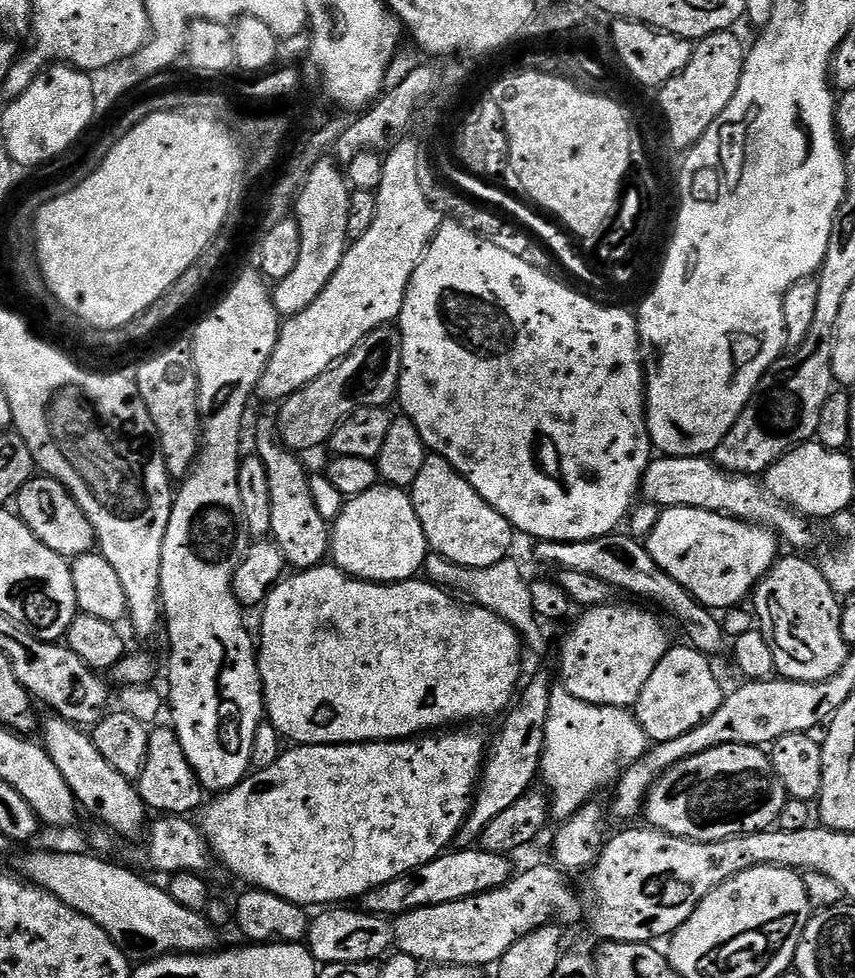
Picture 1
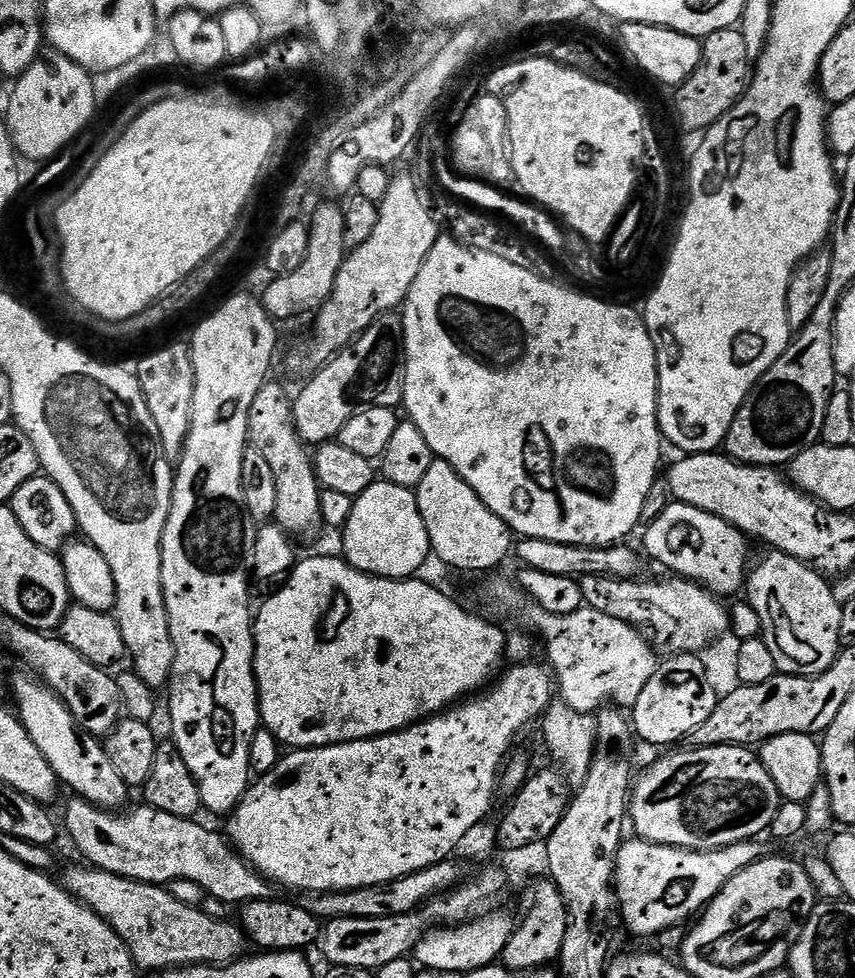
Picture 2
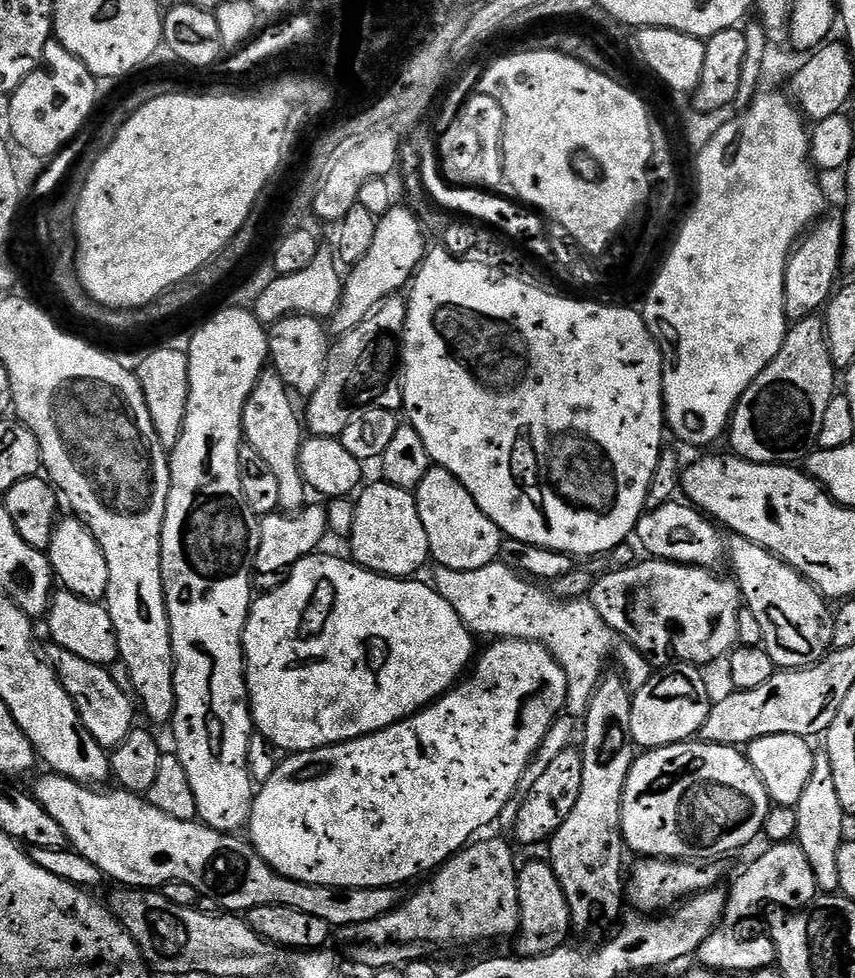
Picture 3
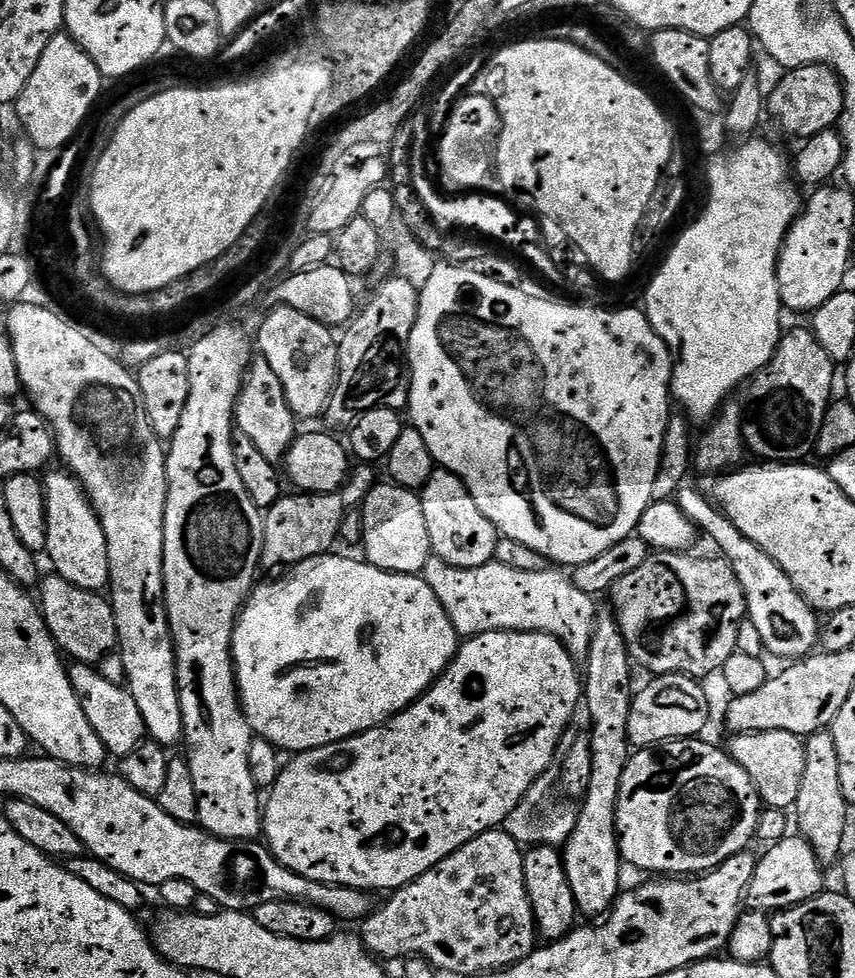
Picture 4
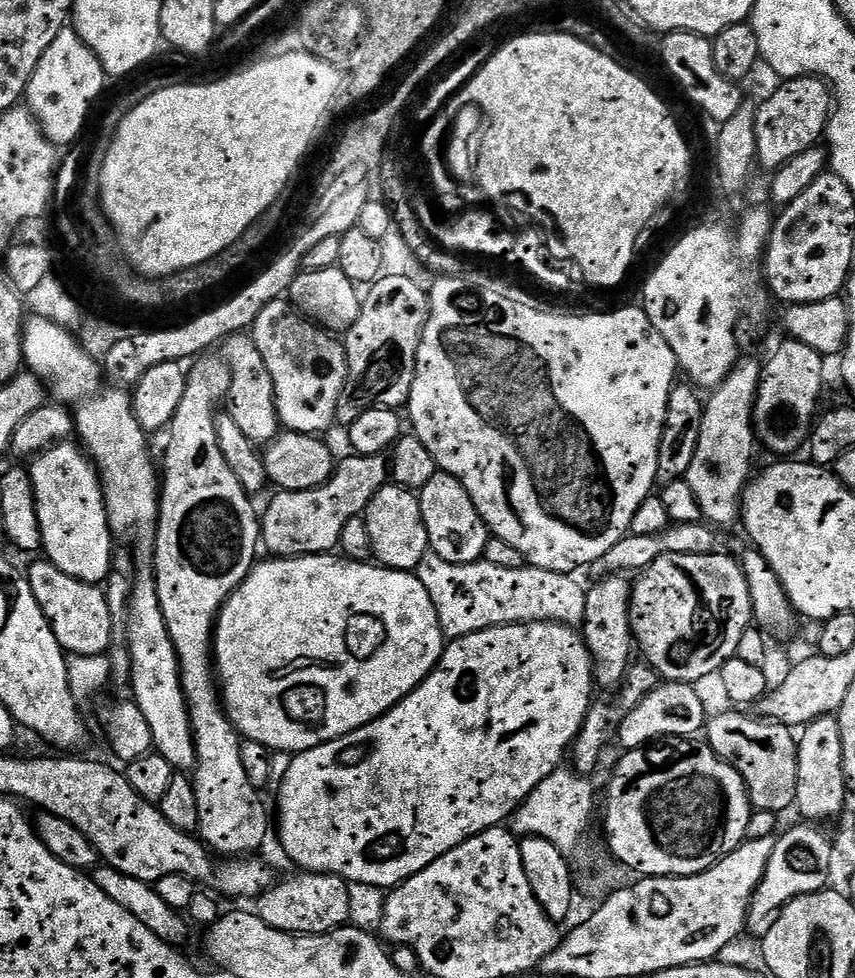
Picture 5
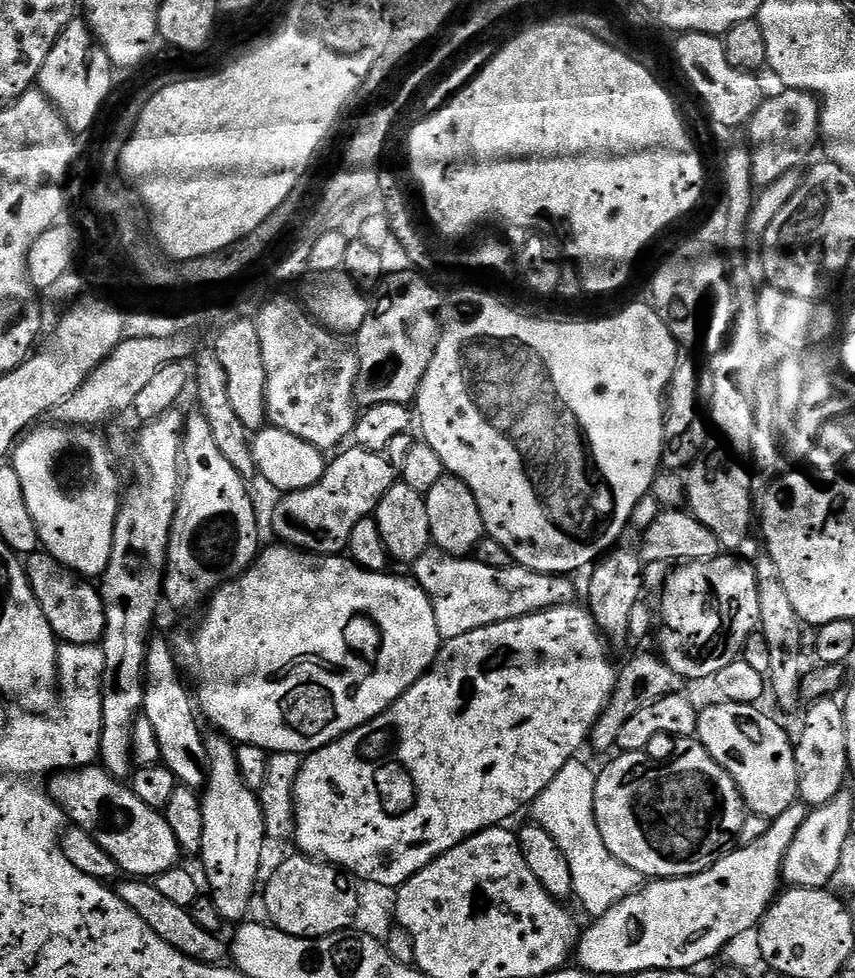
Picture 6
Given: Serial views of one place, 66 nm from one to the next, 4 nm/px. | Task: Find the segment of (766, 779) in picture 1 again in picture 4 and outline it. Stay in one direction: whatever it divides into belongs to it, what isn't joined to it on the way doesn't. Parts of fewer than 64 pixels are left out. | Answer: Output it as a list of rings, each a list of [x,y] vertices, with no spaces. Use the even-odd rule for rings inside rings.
[[[685,738],[670,740],[653,748],[642,748],[633,751],[628,758],[628,764],[622,770],[622,780],[618,786],[618,800],[616,802],[616,835],[620,839],[620,854],[625,865],[633,864],[644,872],[660,872],[656,874],[703,874],[717,868],[734,854],[745,851],[748,843],[753,843],[756,827],[760,821],[762,801],[756,793],[754,782],[738,762],[734,762],[727,751],[707,744],[704,738]]]

